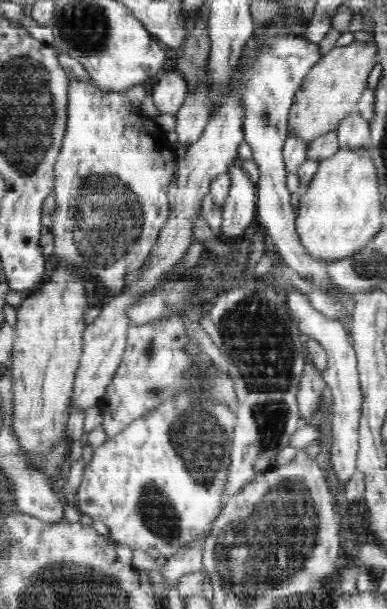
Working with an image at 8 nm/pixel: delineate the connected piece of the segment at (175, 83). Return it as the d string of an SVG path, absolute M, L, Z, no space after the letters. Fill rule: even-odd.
M166 74L152 90L152 98L160 113L177 114L188 94L188 81L181 74Z

